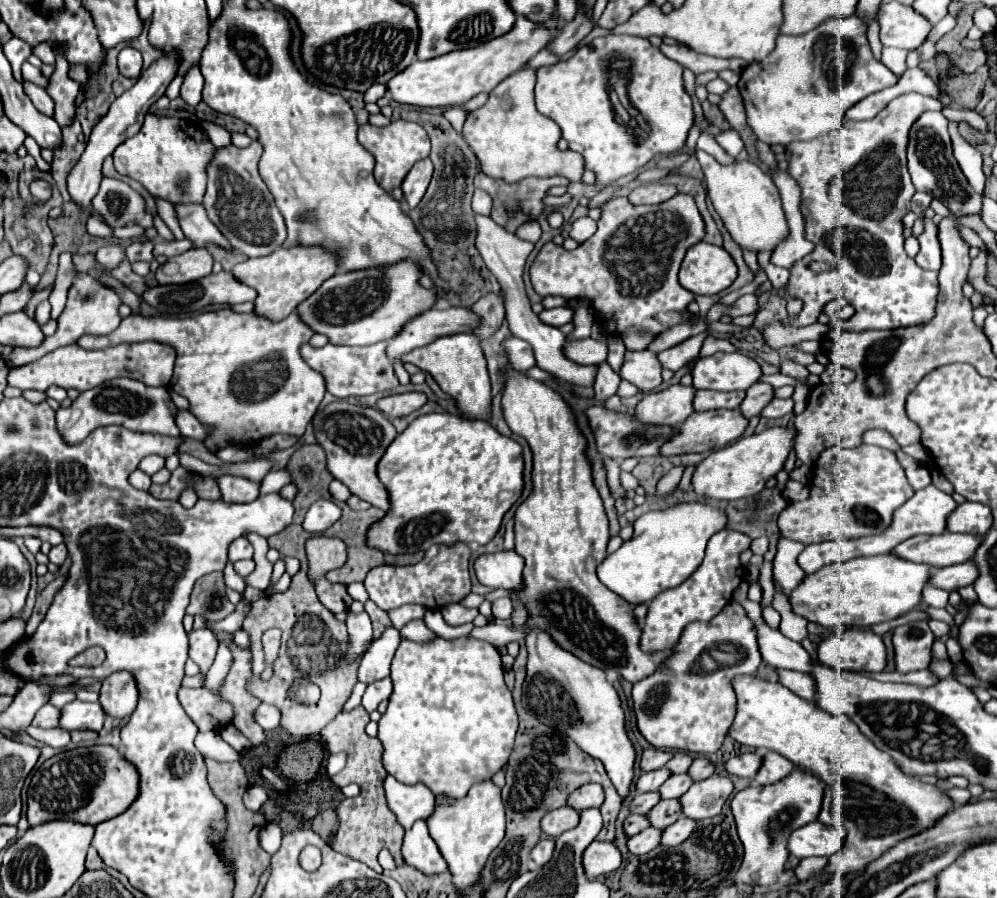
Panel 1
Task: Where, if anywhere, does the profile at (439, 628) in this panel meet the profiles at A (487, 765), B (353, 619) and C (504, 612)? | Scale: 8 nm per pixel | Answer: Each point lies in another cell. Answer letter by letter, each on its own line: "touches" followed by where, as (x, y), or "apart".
A: touches (451, 638)
B: apart
C: apart

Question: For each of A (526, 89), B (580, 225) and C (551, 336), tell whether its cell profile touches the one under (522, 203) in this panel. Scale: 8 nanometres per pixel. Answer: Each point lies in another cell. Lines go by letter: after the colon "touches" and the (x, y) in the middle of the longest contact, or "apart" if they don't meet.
A: touches (512, 182)
B: apart
C: touches (501, 224)

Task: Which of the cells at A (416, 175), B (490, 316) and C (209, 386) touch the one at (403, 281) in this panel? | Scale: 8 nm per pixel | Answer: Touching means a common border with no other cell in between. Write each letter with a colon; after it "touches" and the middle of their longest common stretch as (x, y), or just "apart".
A: apart
B: apart
C: touches (305, 322)

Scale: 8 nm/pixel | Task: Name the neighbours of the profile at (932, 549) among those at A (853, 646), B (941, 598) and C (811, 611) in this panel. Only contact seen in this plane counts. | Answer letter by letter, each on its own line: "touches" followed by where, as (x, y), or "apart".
A: apart
B: apart
C: touches (911, 560)

